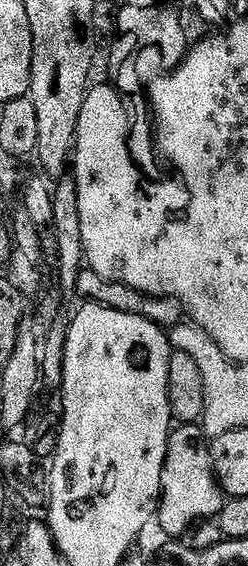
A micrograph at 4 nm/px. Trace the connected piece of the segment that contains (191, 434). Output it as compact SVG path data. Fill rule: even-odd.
M179 425L167 436L167 456L163 466L163 497L159 500L157 523L163 526L167 537L183 537L197 523L211 521L218 516L223 508L225 496L223 488L215 479L215 470L211 464L211 448L209 439L199 425Z

